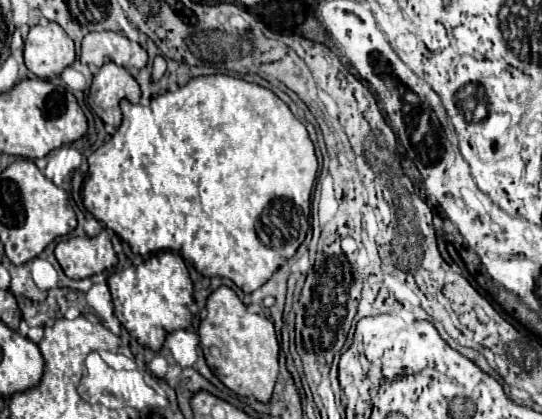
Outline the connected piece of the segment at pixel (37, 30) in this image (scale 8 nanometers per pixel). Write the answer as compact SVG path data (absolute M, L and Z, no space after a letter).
M34 25L26 37L24 63L40 79L54 79L76 59L74 41L60 25Z

